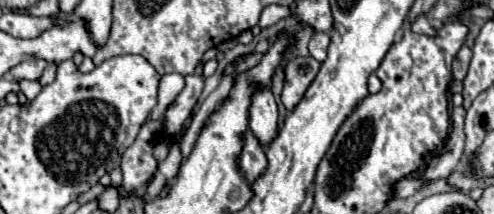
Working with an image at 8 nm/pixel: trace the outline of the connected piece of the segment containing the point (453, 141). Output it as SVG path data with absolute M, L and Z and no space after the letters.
M454 107L452 109L452 131L450 131L448 143L438 151L436 159L428 163L428 167L424 169L424 177L428 181L448 177L462 161L462 151L464 151L464 107Z

